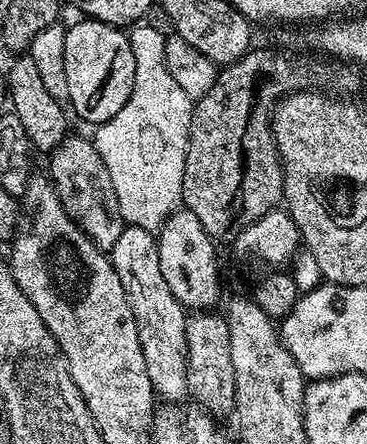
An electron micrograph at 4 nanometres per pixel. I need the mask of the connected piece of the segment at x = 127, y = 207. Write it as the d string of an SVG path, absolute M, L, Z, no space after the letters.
M145 23L135 24L129 30L128 36L132 55L136 59L136 79L132 95L128 95L128 103L124 103L124 107L120 107L120 111L116 111L112 119L93 130L92 140L96 151L100 151L100 159L104 159L104 167L108 167L108 175L116 191L116 208L123 222L126 225L157 231L161 229L166 218L179 208L182 199L184 159L194 101L184 95L184 91L176 84L176 79L172 79L172 74L168 72L164 59L167 37Z

